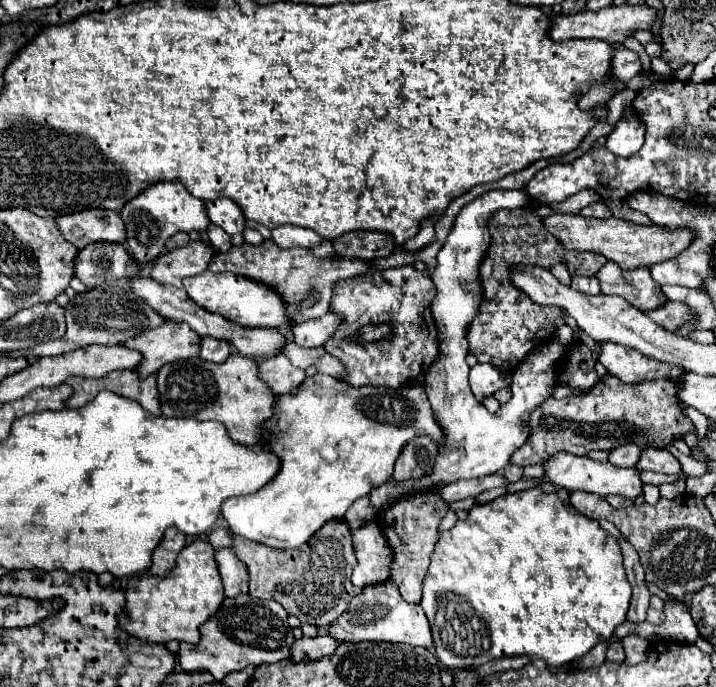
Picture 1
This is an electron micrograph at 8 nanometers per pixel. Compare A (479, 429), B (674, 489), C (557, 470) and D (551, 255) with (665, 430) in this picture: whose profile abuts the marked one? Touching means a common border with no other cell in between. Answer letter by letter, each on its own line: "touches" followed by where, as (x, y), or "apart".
A: touches (530, 427)
B: apart
C: touches (566, 452)
D: apart

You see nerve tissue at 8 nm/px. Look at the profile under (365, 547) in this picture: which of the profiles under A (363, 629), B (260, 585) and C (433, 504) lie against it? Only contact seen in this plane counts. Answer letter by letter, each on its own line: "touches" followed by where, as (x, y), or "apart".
A: touches (375, 584)
B: touches (355, 561)
C: touches (388, 546)

